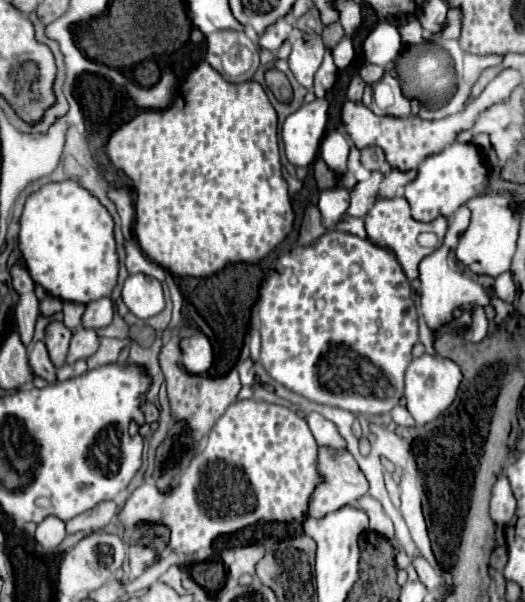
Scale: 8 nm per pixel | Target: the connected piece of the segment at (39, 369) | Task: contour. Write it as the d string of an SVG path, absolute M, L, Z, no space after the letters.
M44 342L30 344L30 348L28 348L28 360L30 360L30 366L32 366L32 370L34 370L36 376L44 378L48 384L56 384L58 382L58 378L56 378L56 366L52 364Z

